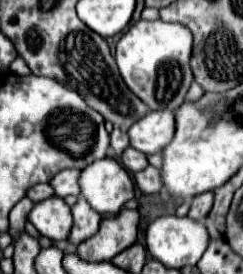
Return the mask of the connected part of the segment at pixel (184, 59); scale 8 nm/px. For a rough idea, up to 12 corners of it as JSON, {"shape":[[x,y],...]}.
{"shape":[[162,19],[116,45],[128,89],[176,111],[192,83],[192,35]]}

